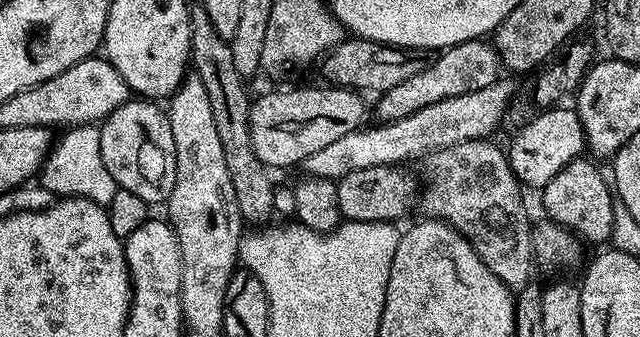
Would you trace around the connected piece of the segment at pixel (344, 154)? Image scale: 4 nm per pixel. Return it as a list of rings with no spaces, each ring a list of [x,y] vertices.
[[[499,80],[477,92],[428,104],[428,108],[420,108],[420,112],[412,112],[412,116],[404,116],[395,122],[370,124],[361,130],[348,132],[348,136],[340,136],[340,140],[320,148],[320,152],[312,152],[312,156],[308,156],[308,160],[301,162],[300,166],[311,178],[337,180],[348,176],[348,172],[360,172],[360,168],[397,166],[406,163],[408,158],[420,160],[435,150],[455,146],[458,142],[484,140],[501,124],[506,114],[506,105],[513,98],[513,84]]]

